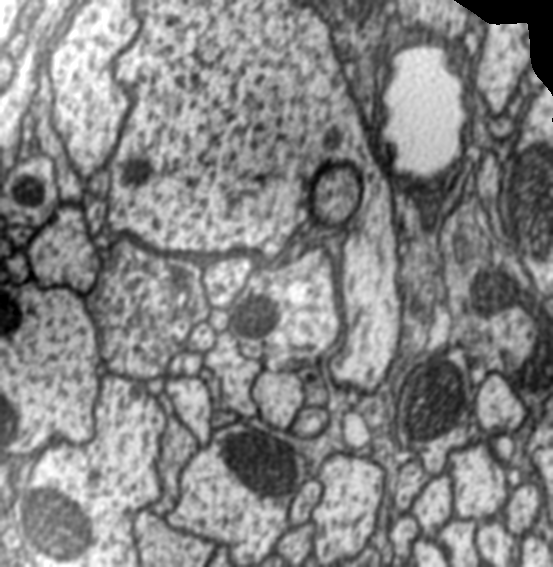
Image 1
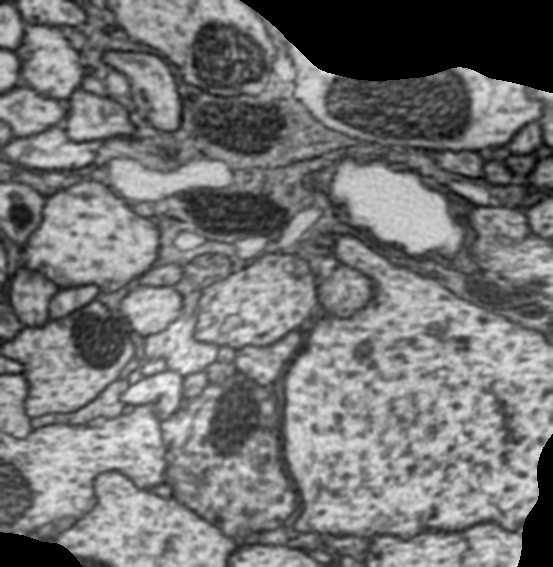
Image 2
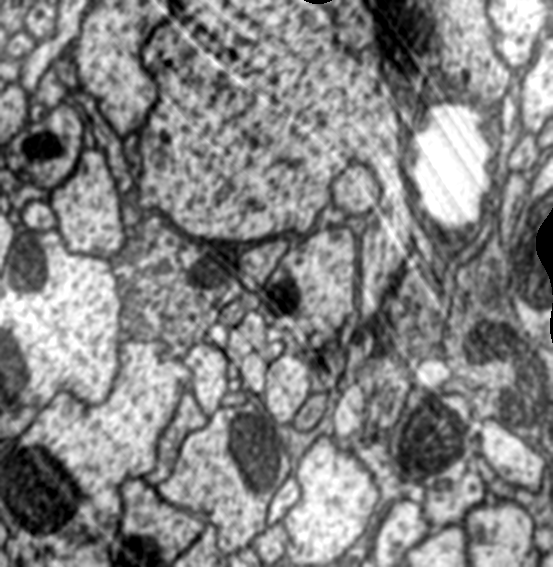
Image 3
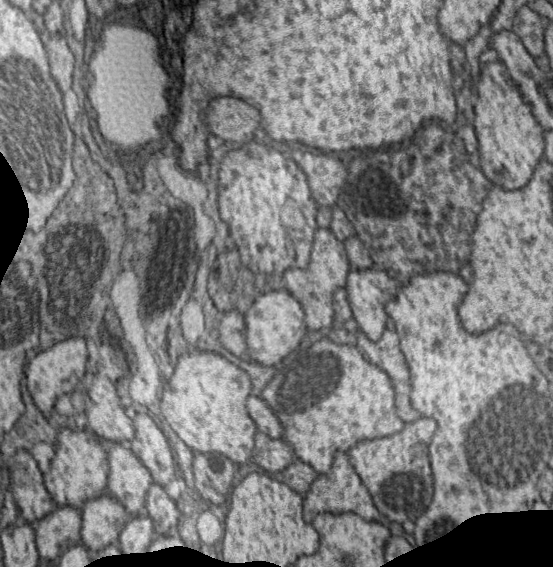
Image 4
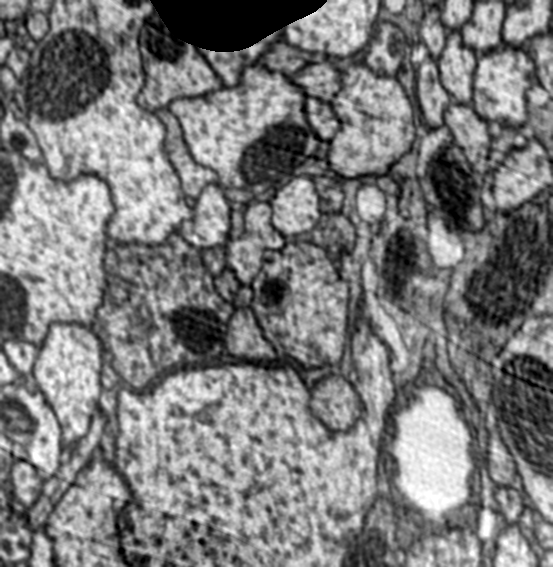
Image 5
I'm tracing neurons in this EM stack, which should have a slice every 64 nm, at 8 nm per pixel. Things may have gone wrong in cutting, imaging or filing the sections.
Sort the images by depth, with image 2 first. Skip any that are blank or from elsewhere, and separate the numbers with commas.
2, 4, 5, 3, 1

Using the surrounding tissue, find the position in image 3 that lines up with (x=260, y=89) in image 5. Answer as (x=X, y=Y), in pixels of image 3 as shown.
(x=233, y=523)

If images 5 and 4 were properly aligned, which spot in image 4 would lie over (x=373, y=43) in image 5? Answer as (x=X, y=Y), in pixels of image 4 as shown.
(x=229, y=491)

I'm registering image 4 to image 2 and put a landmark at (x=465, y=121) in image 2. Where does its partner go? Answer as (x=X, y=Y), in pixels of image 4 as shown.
(x=20, y=54)

